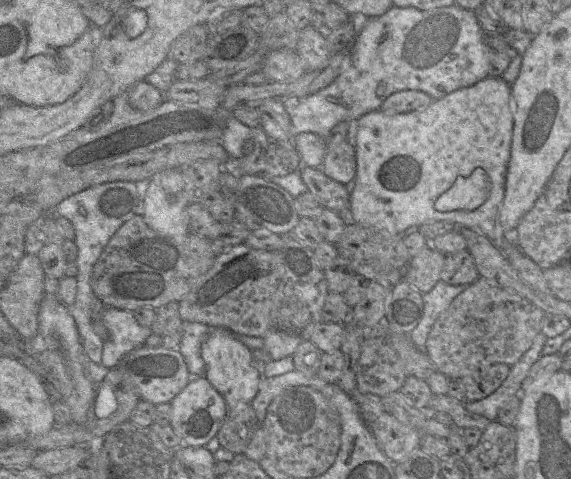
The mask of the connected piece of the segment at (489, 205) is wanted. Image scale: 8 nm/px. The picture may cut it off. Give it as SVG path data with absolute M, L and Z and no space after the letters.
M488 76L469 87L434 99L419 110L388 114L378 109L357 119L357 169L355 186L350 194L352 220L400 235L411 226L434 221L454 223L456 229L480 231L506 256L527 285L539 292L552 294L544 270L523 253L514 240L514 231L506 231L499 220L513 132L510 99L511 86L501 76Z

